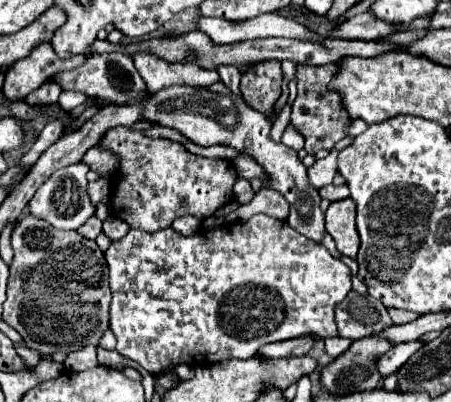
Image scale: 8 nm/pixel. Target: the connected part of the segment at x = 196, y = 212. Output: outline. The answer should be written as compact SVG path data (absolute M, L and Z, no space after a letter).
M122 125L108 129L100 139L100 145L120 159L120 167L114 173L116 185L120 185L120 195L112 195L112 215L134 229L148 233L160 231L184 215L206 219L214 215L216 209L232 201L232 187L238 173L226 159L192 155L176 141L152 139L144 131L134 131Z

